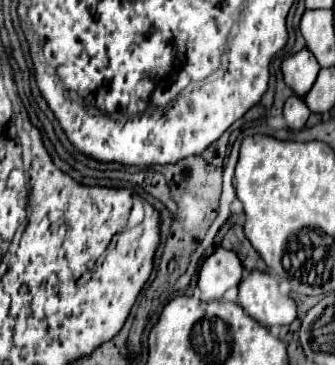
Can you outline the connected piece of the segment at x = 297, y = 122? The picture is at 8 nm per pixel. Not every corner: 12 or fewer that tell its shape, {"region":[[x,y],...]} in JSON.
{"region":[[297,95],[285,101],[283,117],[287,129],[307,123],[307,105]]}

